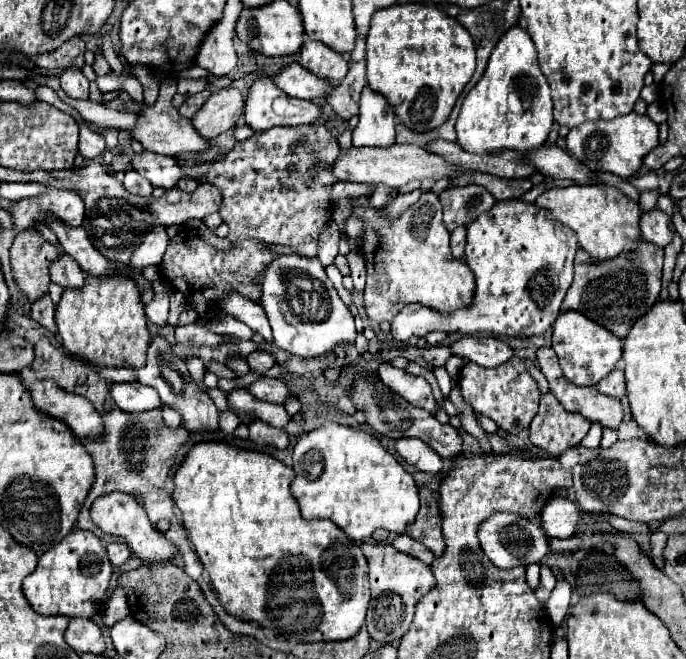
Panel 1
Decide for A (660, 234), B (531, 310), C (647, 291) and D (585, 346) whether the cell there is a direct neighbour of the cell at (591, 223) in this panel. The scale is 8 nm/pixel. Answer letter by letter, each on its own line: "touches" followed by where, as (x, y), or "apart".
A: touches (639, 226)
B: touches (561, 223)
C: touches (608, 259)
D: apart

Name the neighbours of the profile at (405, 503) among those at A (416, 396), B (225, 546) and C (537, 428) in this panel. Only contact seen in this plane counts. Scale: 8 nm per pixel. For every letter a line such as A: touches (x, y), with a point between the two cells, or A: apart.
A: apart
B: touches (315, 519)
C: apart

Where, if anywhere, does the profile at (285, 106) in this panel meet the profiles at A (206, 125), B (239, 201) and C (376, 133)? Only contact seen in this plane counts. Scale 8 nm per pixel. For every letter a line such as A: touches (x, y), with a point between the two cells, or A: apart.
A: touches (242, 110)
B: touches (286, 126)
C: apart

